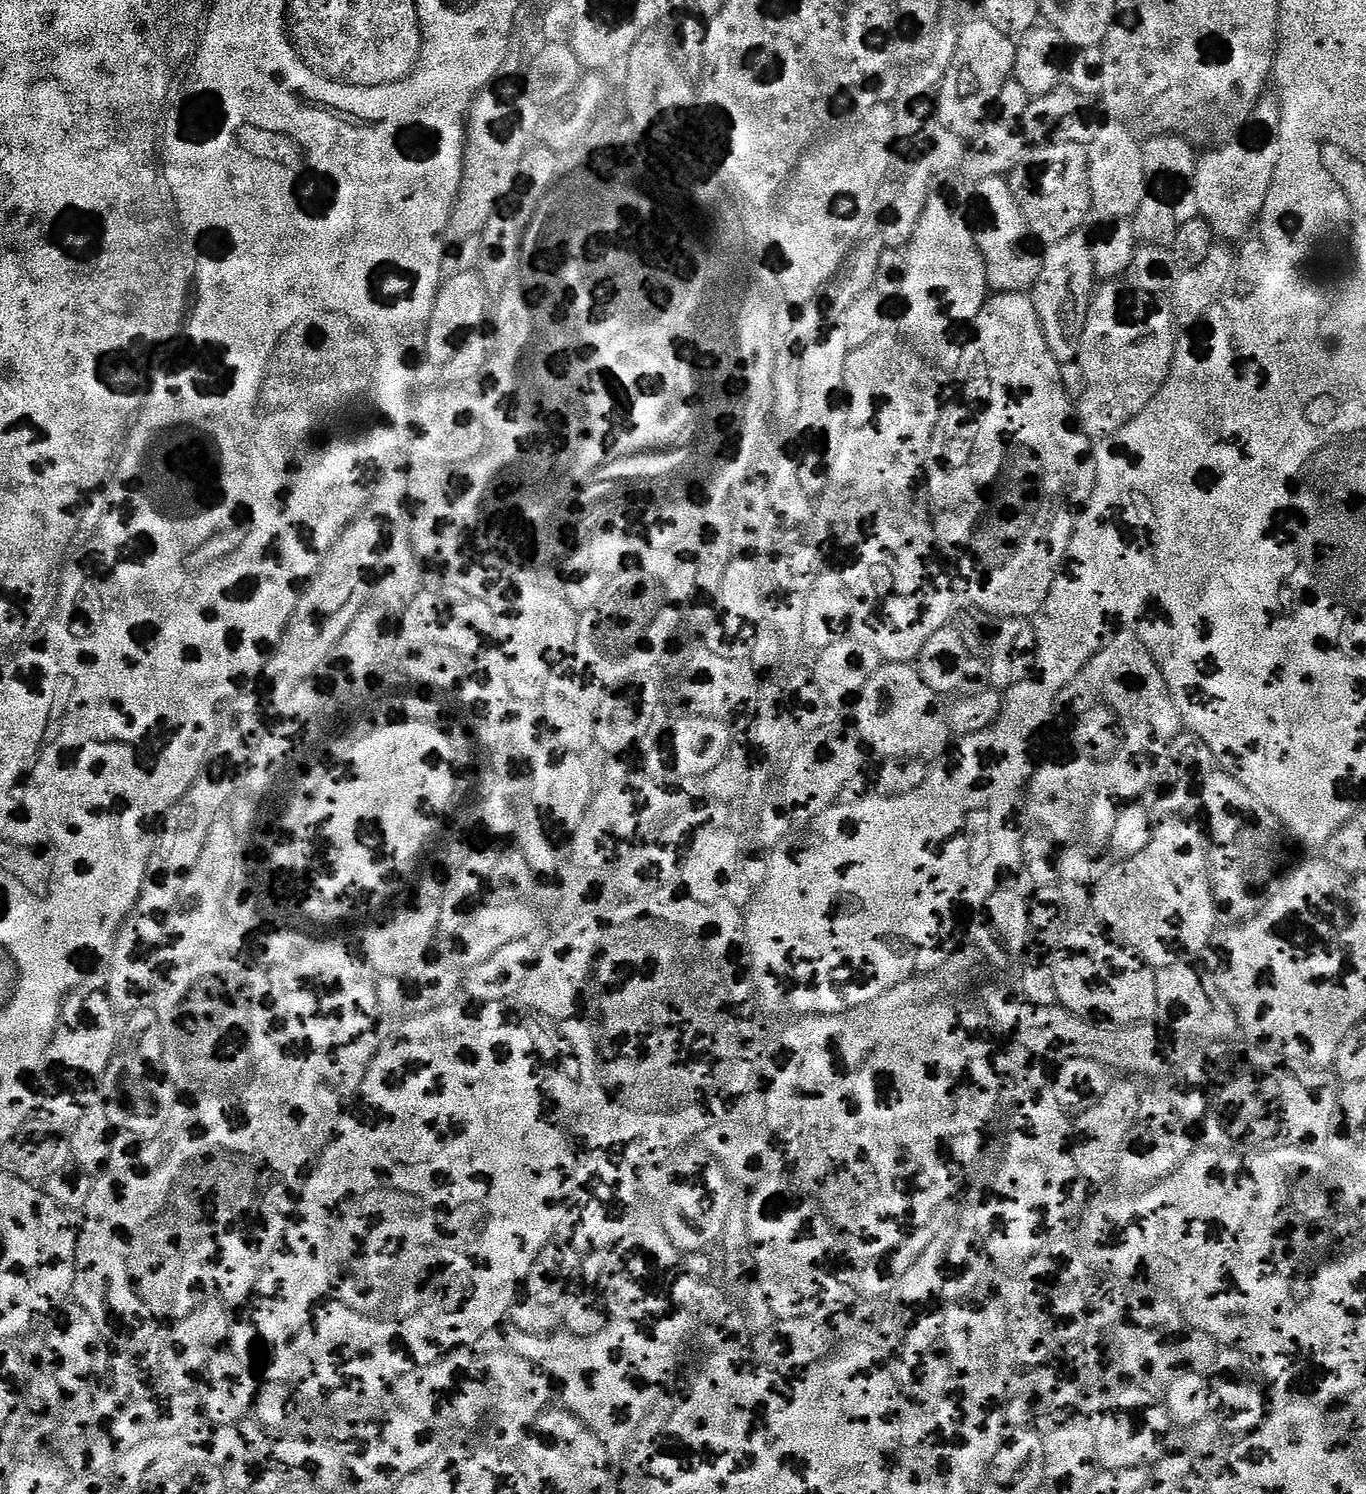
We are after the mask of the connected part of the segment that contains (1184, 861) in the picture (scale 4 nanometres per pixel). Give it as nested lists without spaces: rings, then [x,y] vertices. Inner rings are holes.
[[[1179,815],[1159,821],[1153,827],[1152,840],[1146,842],[1146,850],[1142,850],[1142,854],[1134,854],[1116,862],[1113,868],[1106,869],[1101,876],[1099,873],[1091,887],[1091,915],[1096,915],[1101,920],[1099,923],[1113,937],[1123,941],[1153,970],[1175,964],[1181,958],[1196,958],[1192,956],[1210,948],[1218,932],[1218,905],[1216,895],[1212,893],[1212,869],[1208,866],[1206,832],[1199,823],[1196,825],[1194,821],[1184,819],[1188,818]]]

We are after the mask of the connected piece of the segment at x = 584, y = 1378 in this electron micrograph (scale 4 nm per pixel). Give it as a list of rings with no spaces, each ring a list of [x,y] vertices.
[[[679,1310],[670,1312],[653,1319],[647,1326],[634,1320],[612,1320],[606,1330],[594,1334],[594,1338],[578,1338],[563,1330],[551,1336],[539,1336],[511,1326],[486,1330],[478,1342],[467,1348],[456,1348],[447,1356],[410,1370],[410,1374],[402,1374],[402,1378],[392,1383],[390,1396],[400,1403],[397,1405],[403,1411],[414,1414],[414,1418],[432,1422],[436,1416],[436,1396],[451,1393],[475,1357],[495,1352],[518,1354],[518,1358],[534,1362],[534,1366],[552,1377],[559,1399],[560,1396],[564,1399],[561,1400],[563,1407],[573,1412],[592,1431],[594,1438],[606,1446],[609,1457],[623,1457],[636,1438],[642,1418],[662,1396],[660,1387],[679,1366],[684,1347],[692,1336],[692,1317]]]

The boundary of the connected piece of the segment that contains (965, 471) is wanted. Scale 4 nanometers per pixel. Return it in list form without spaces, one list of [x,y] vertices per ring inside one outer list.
[[[998,292],[989,295],[984,301],[982,310],[976,315],[974,329],[976,333],[972,341],[964,344],[964,353],[954,373],[954,379],[961,384],[956,397],[945,403],[940,411],[940,421],[934,430],[934,438],[928,447],[928,466],[926,469],[926,503],[932,513],[932,529],[936,531],[936,542],[943,559],[956,567],[958,575],[964,579],[964,588],[973,605],[988,612],[993,618],[1006,616],[1035,617],[1042,602],[1048,600],[1050,586],[1055,584],[1056,576],[1063,569],[1068,559],[1068,547],[1072,531],[1076,525],[1078,510],[1090,498],[1096,481],[1096,462],[1094,444],[1083,432],[1078,430],[1074,419],[1074,400],[1068,397],[1064,389],[1062,365],[1050,354],[1050,346],[1046,346],[1046,334],[1040,325],[1038,310],[1034,306],[1031,295],[1022,292]]]

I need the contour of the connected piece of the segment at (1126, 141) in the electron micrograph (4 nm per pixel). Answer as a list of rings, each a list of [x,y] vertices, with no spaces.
[[[1108,120],[1097,127],[1094,138],[1086,145],[1088,149],[1088,177],[1092,212],[1105,216],[1105,221],[1131,220],[1142,198],[1150,194],[1150,177],[1144,171],[1141,141],[1137,133],[1116,120]]]

